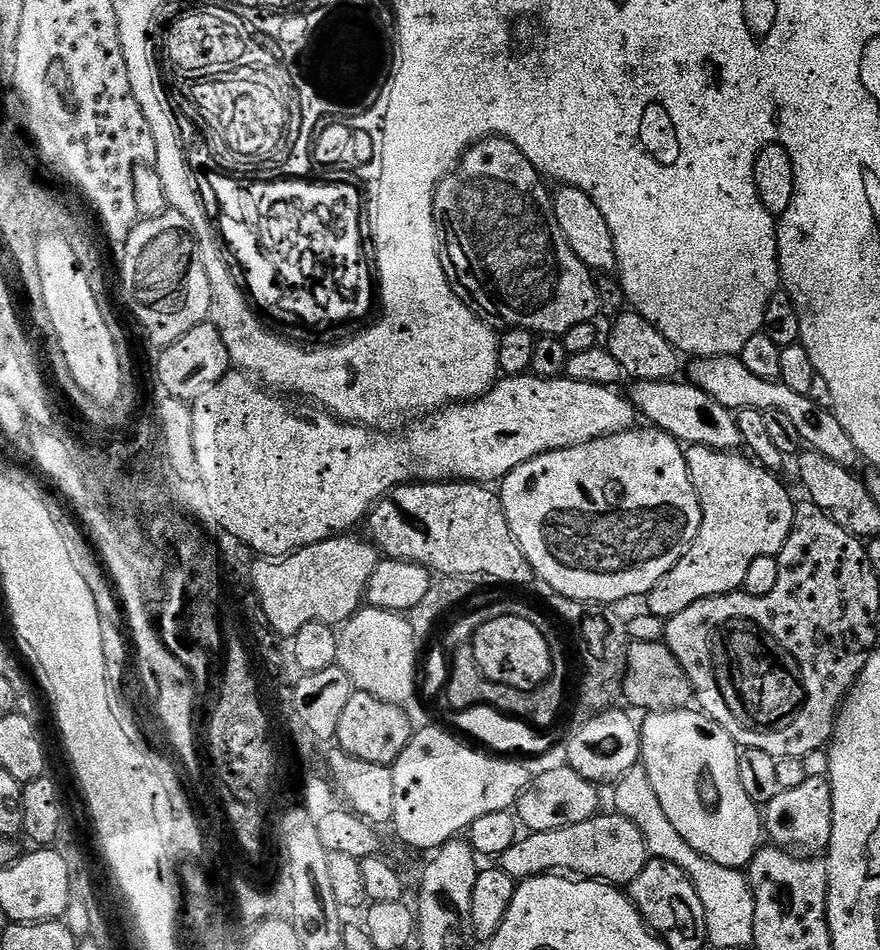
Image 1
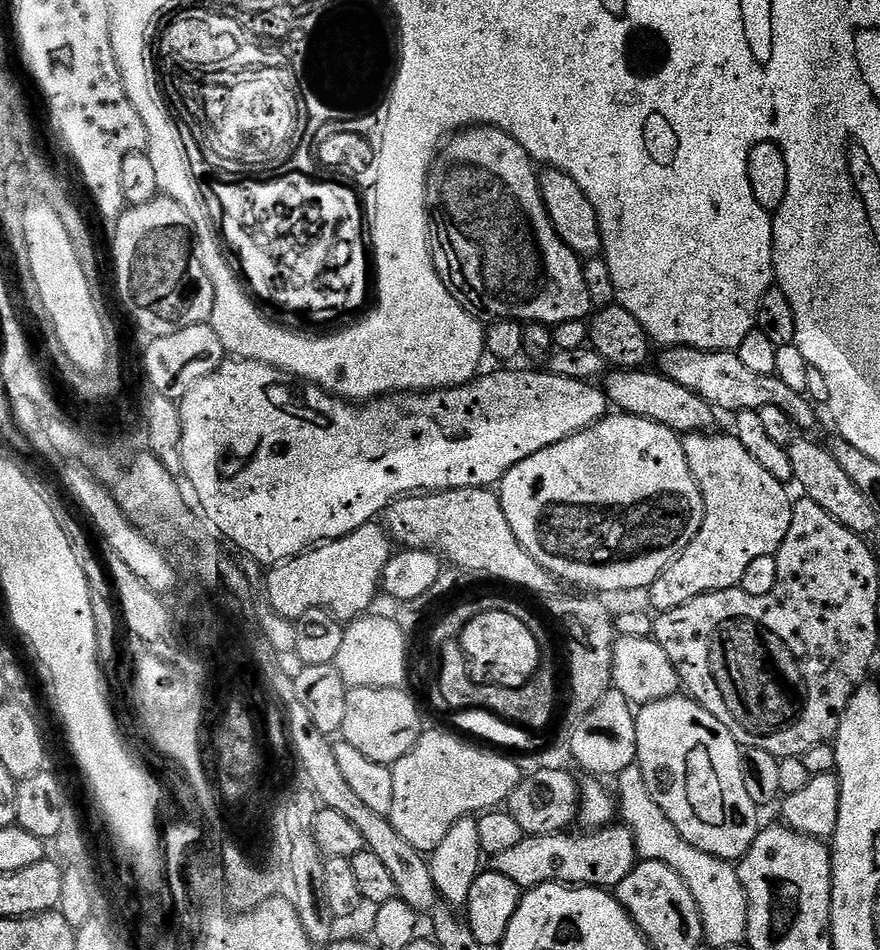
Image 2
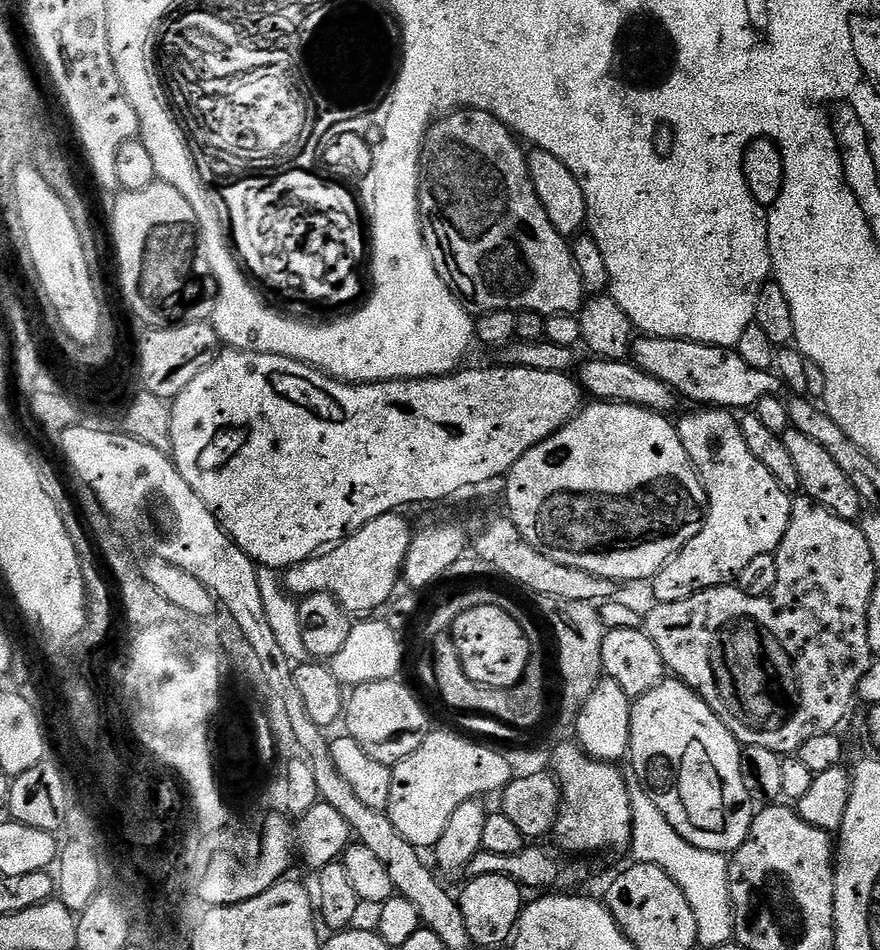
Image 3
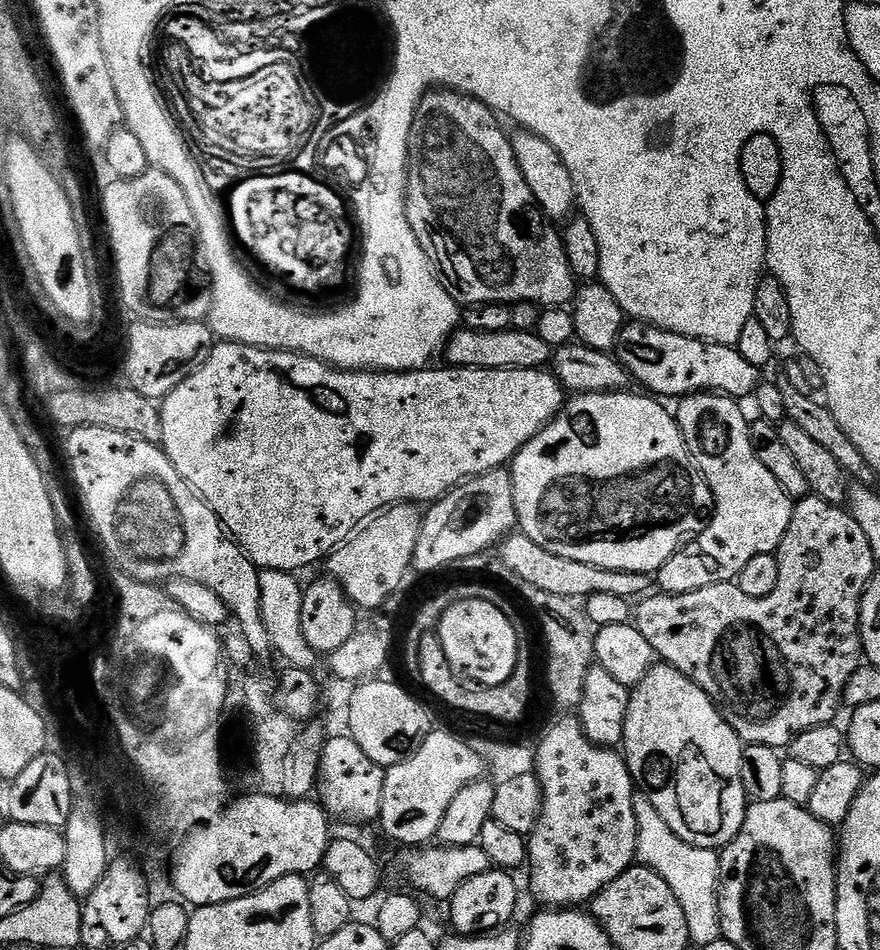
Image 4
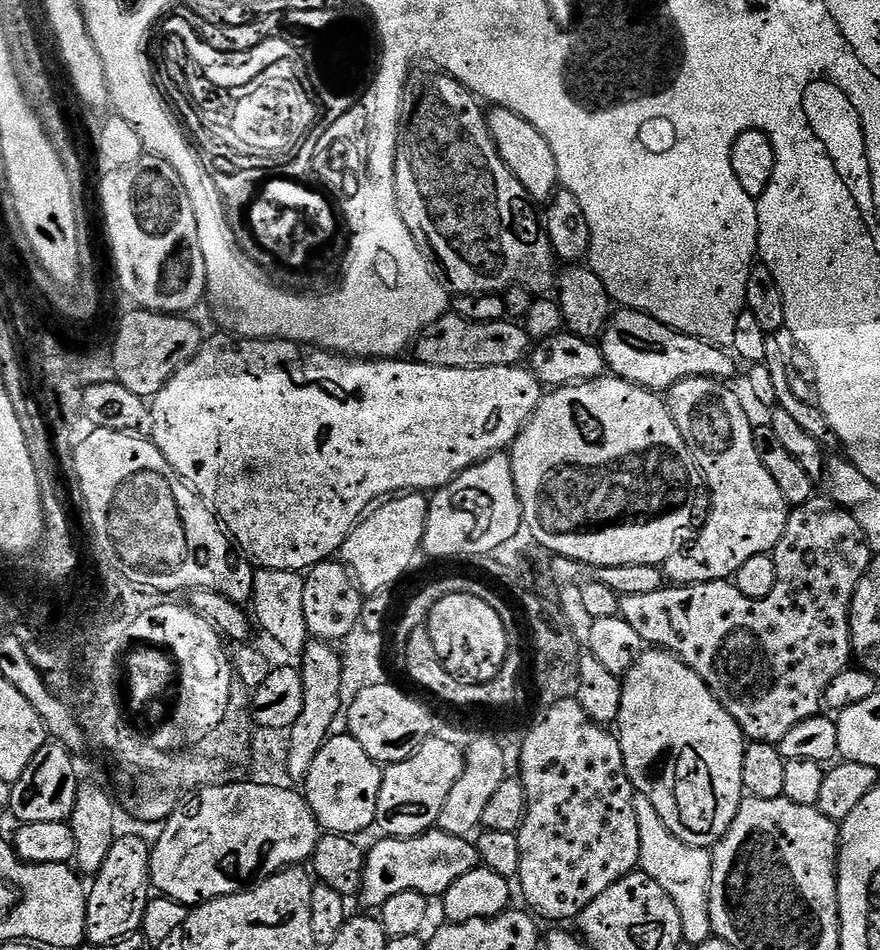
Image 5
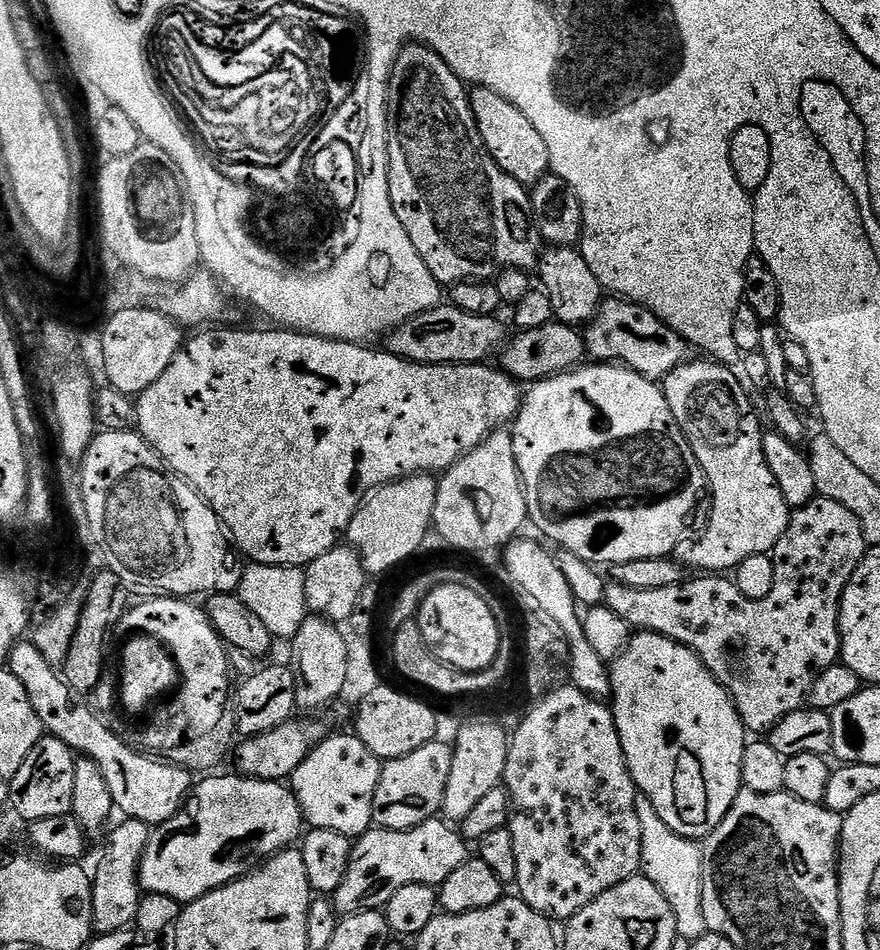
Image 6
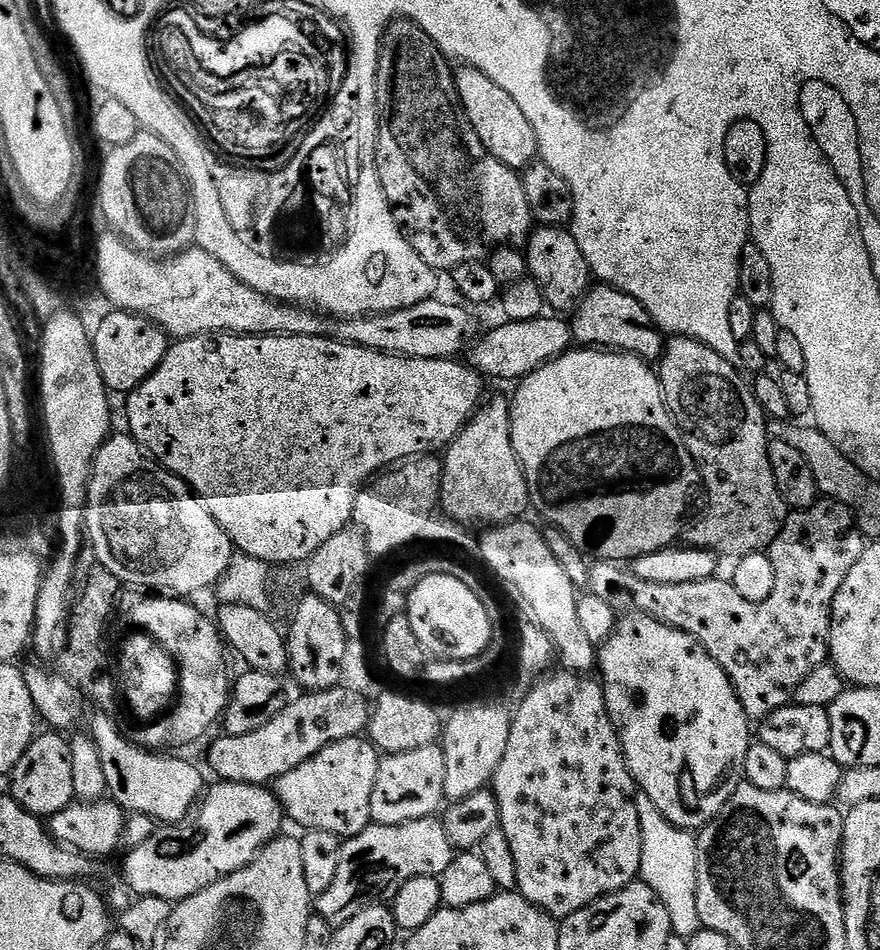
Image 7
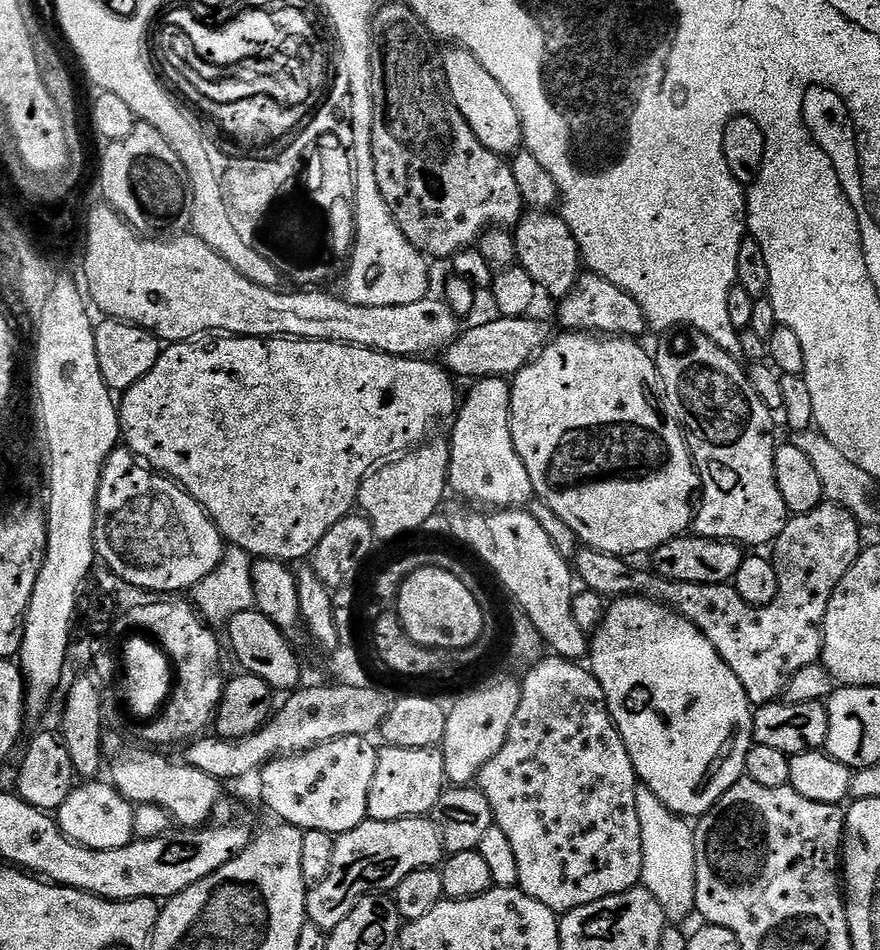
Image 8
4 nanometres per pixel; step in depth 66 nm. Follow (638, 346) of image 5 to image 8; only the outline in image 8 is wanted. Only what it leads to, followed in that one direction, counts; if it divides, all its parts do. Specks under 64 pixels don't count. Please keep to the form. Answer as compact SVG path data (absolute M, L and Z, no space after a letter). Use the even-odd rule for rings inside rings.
M585 271L576 281L576 285L558 301L555 307L556 320L561 324L559 327L569 332L640 338L643 332L649 331L648 323L642 314L642 306L634 302L632 295L594 272Z

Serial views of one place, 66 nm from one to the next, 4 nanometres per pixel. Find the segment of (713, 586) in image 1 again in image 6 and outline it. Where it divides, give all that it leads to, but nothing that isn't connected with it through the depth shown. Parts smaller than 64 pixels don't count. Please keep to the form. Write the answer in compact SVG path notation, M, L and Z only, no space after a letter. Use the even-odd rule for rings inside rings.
M690 358L684 363L679 364L670 375L665 376L662 381L664 389L664 397L670 406L670 410L674 414L674 418L678 422L678 426L682 430L682 434L688 440L688 444L696 452L696 457L700 463L700 468L704 472L704 478L707 487L712 488L712 513L708 516L708 529L701 534L700 540L696 540L688 548L688 553L685 554L683 563L689 564L692 568L701 568L699 571L704 574L724 574L729 570L735 570L742 562L746 562L746 558L751 556L762 556L771 553L772 549L777 544L781 543L788 535L788 521L790 519L790 509L786 498L782 498L782 490L778 490L778 486L774 482L774 474L770 474L770 466L766 466L766 458L762 454L762 442L764 441L764 432L760 428L760 420L752 413L752 400L748 397L749 389L742 383L741 377L736 376L731 371L733 370L729 365L719 363L711 358L700 358L704 360L695 360Z

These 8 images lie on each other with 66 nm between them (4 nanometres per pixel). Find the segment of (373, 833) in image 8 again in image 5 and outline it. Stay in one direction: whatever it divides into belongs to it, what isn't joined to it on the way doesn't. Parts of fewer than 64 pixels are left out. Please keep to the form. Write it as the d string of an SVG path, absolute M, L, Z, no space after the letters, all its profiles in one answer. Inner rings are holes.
M439 830L410 838L384 836L372 849L367 849L358 900L372 908L368 910L379 910L386 898L403 892L421 892L429 898L440 898L462 874L479 867L480 855L475 843L462 836L451 836Z

